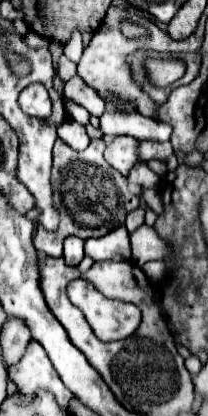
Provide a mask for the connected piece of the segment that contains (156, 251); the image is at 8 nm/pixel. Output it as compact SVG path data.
M139 226L131 234L131 252L133 252L133 262L135 264L145 264L147 260L165 260L169 262L171 258L171 248L169 244L155 232L151 226Z

